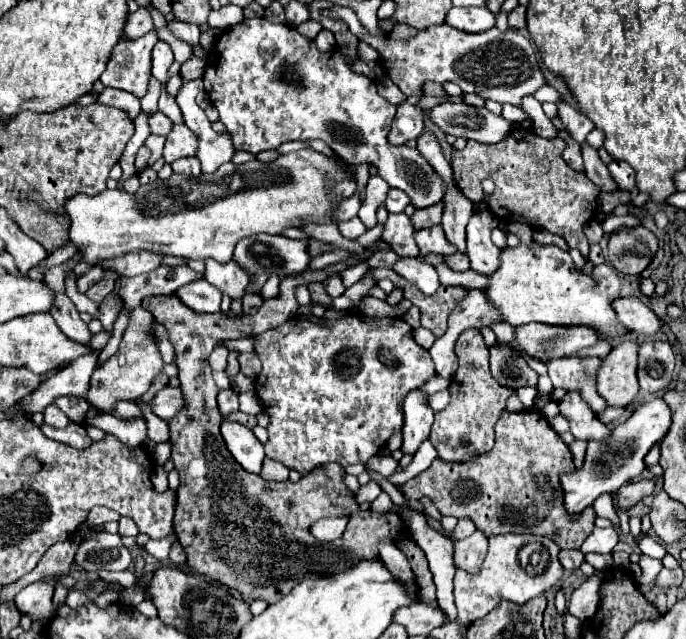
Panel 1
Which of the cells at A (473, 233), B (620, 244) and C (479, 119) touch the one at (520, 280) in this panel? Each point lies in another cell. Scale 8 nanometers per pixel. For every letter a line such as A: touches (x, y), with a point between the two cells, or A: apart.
A: touches (498, 264)
B: touches (614, 269)
C: apart

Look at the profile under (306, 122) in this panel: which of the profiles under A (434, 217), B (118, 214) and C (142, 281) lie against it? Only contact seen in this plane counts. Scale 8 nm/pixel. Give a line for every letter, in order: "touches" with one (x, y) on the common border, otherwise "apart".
A: touches (429, 205)
B: touches (342, 159)
C: apart

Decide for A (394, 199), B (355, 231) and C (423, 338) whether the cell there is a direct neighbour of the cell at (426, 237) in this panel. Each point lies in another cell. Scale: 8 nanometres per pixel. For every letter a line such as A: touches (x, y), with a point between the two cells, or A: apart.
A: apart
B: apart
C: apart

